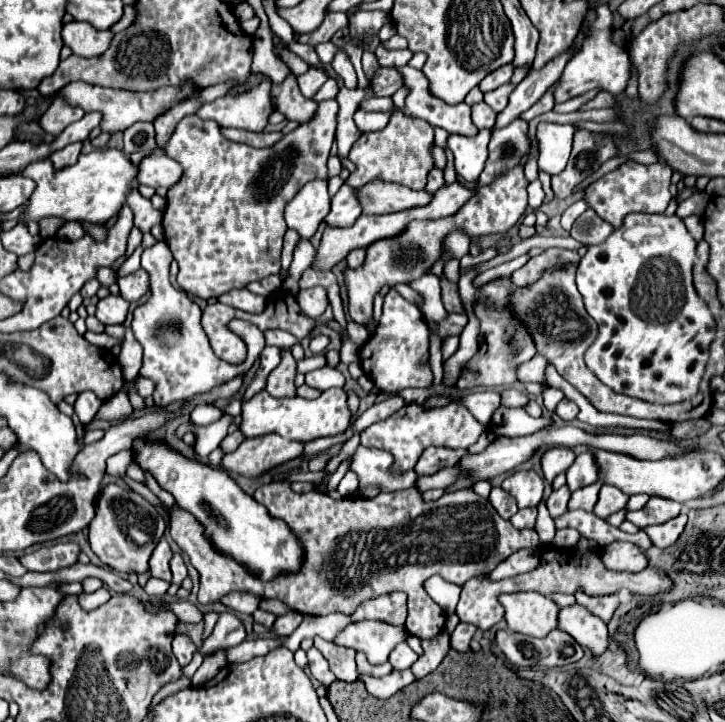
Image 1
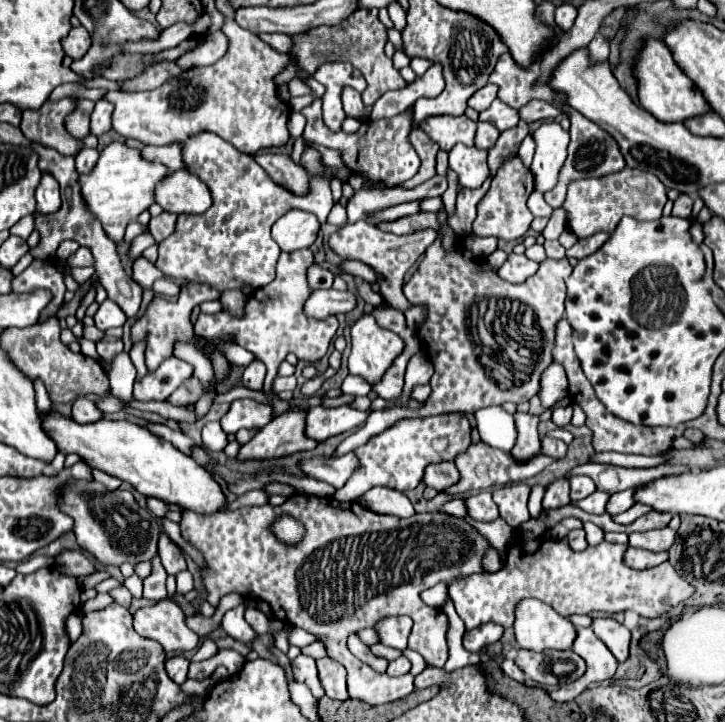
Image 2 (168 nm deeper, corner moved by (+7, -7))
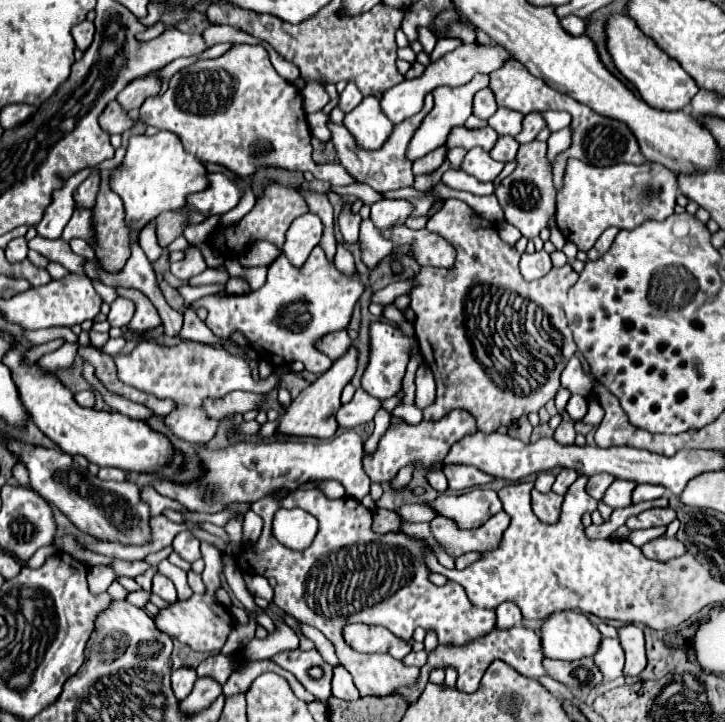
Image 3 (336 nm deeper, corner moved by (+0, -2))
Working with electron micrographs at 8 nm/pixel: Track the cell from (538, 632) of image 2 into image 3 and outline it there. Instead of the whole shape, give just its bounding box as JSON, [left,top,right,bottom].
[541,612,599,660]

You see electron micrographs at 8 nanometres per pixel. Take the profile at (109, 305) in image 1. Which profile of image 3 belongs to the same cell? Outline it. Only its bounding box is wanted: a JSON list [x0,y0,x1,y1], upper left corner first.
[107,298,135,328]

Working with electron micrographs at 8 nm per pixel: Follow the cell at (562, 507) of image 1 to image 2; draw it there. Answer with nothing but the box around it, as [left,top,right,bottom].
[542,479,570,509]

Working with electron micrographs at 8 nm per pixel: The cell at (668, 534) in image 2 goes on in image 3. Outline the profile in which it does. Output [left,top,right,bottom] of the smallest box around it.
[627,526,667,546]

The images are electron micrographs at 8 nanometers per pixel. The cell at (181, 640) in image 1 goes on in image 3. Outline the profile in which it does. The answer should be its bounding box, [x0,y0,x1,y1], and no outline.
[171,666,197,700]

